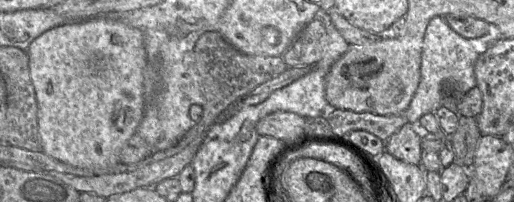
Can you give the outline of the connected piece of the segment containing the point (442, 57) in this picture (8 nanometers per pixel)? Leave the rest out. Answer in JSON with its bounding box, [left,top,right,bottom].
[405,17,498,125]

